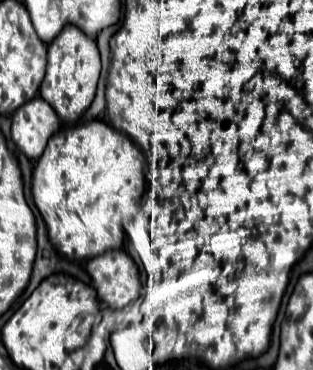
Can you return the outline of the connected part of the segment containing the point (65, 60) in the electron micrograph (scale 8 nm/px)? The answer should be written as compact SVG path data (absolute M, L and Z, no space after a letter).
M66 24L62 32L48 44L48 68L40 86L40 96L56 108L64 122L76 122L82 112L92 104L96 84L100 78L100 54L96 42L80 28Z

